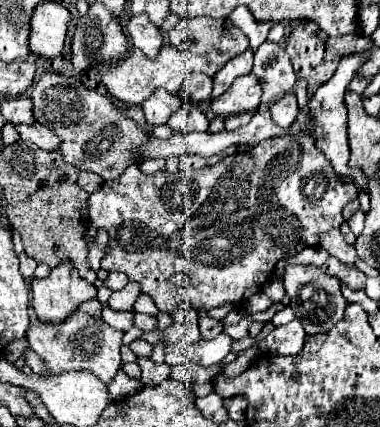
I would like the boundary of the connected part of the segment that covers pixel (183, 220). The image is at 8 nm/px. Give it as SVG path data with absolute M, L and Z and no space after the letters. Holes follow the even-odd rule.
M301 133L297 135L289 135L289 137L275 137L275 139L267 139L259 145L243 145L237 149L235 155L231 157L225 157L221 159L219 163L211 165L211 167L203 167L203 169L191 169L191 171L177 171L177 173L169 173L169 171L157 171L153 175L143 175L139 171L137 165L129 165L115 181L107 181L101 185L99 191L95 191L91 197L89 197L89 217L91 217L91 223L95 223L99 229L107 229L109 233L109 247L111 251L101 259L101 267L107 269L107 271L123 271L129 281L137 281L141 285L141 293L149 295L153 299L153 303L157 305L157 309L161 313L173 313L175 305L179 305L181 301L193 301L197 305L197 309L209 309L209 307L219 307L221 303L225 301L231 301L235 303L235 307L241 303L245 305L245 301L253 295L253 293L259 293L263 289L263 285L269 281L271 273L273 273L273 267L279 259L283 259L289 251L295 249L295 245L299 241L307 241L309 245L313 247L323 247L329 251L329 255L337 257L339 261L347 263L347 265L355 265L355 247L349 245L345 241L345 237L341 235L339 227L343 223L343 207L347 201L355 199L359 195L357 187L355 185L349 185L349 183L341 183L335 175L335 171L331 169L331 161L327 161L327 157L315 147L313 139L311 137L305 137ZM175 271L183 271L191 277L193 285L189 289L183 289L183 287L177 287L173 283L169 283L169 275L173 275Z

